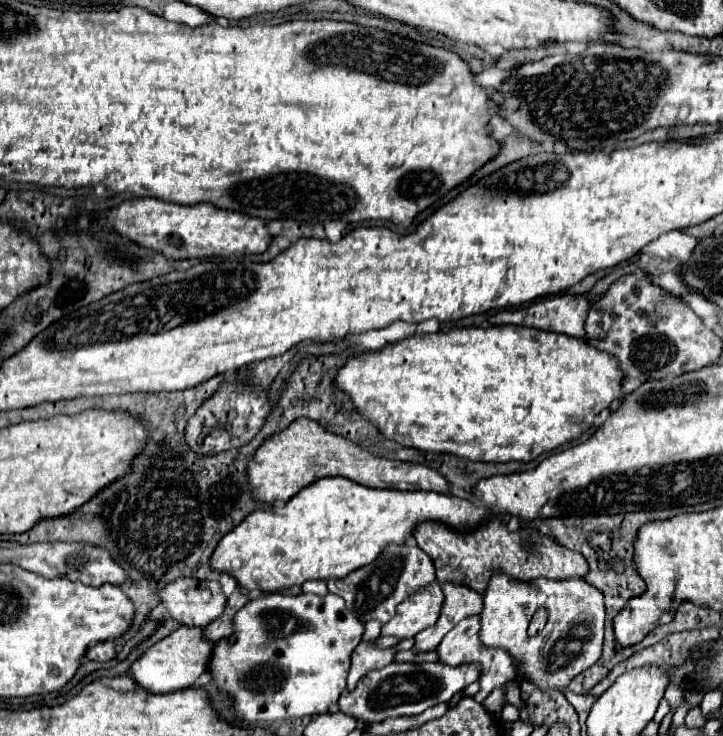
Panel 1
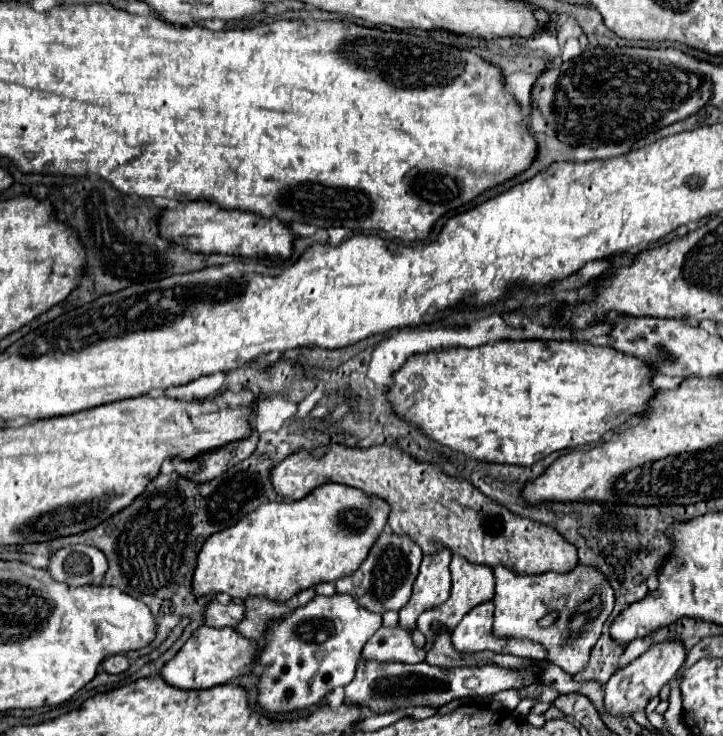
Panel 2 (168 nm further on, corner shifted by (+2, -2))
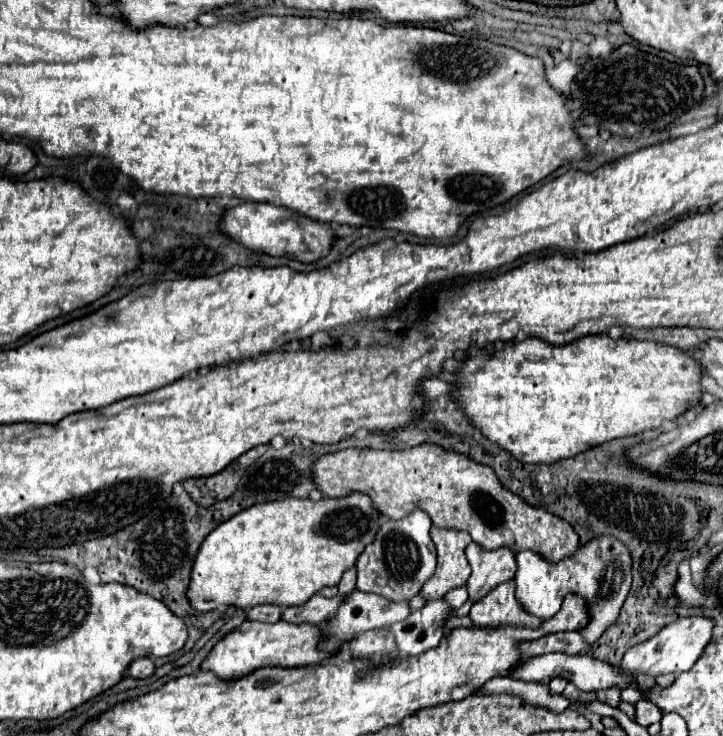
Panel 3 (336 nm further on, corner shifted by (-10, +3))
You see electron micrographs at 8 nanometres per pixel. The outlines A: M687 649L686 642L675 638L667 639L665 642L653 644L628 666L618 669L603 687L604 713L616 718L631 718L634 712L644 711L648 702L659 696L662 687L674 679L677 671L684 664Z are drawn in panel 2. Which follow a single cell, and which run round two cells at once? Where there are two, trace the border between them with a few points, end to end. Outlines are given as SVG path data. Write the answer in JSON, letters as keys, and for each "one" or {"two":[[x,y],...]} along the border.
{"A":"one"}

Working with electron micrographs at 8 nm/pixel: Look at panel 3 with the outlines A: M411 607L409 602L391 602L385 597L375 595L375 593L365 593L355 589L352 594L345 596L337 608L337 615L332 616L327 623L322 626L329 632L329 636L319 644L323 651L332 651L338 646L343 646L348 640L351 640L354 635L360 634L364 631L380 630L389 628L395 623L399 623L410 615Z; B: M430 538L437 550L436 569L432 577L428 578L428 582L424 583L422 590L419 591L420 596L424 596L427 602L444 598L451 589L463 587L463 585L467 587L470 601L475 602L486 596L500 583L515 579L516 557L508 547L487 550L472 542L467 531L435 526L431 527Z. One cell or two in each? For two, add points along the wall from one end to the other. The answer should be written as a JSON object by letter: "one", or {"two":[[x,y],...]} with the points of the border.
{"A":"one","B":{"two":[[471,541],[464,550],[470,568],[465,585]]}}

